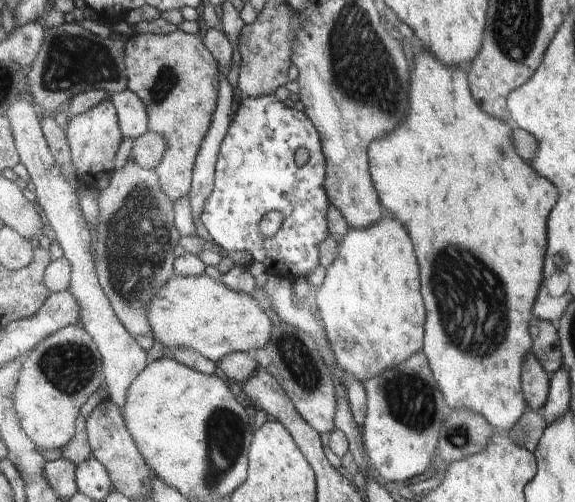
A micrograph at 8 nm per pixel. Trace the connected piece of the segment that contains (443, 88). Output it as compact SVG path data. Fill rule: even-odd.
M426 49L416 53L412 57L412 69L408 71L408 111L404 121L400 121L388 135L382 139L370 142L367 155L370 159L370 175L374 181L375 190L378 192L379 202L385 215L396 219L406 230L410 238L413 252L419 269L420 295L426 309L426 321L424 321L424 337L422 338L422 353L425 355L432 377L443 395L449 409L465 407L468 411L474 411L481 415L491 427L501 433L505 433L518 418L527 410L524 396L520 385L520 365L524 356L531 351L531 339L528 333L528 319L531 318L532 304L536 299L538 287L542 281L542 262L546 249L546 218L556 200L558 192L556 187L538 175L527 161L520 159L512 147L513 126L502 123L500 119L484 113L470 95L466 73L456 67L444 67L440 61L436 61ZM484 311L482 323L476 321L478 313Z

